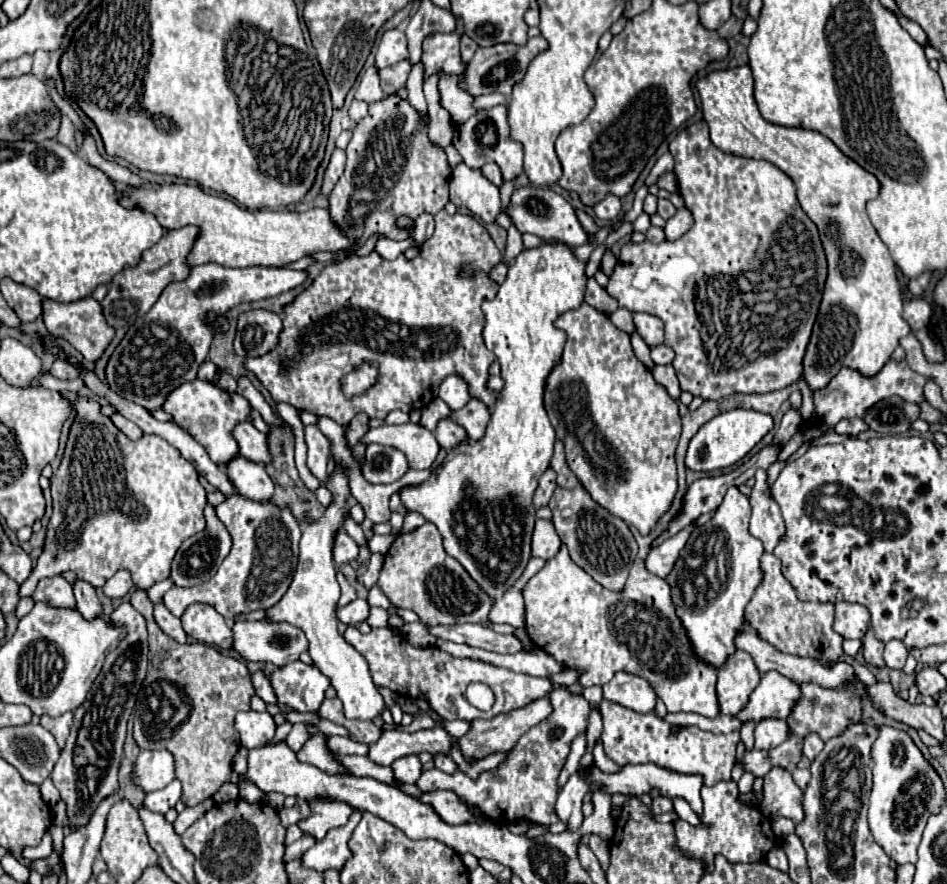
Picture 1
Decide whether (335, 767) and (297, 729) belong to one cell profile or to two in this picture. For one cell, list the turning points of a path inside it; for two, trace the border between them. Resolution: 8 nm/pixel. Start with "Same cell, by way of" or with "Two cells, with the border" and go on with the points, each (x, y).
Two cells, with the border (296, 753), (308, 740), (306, 725)

